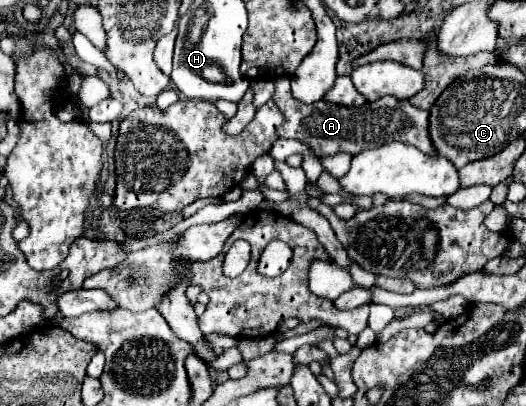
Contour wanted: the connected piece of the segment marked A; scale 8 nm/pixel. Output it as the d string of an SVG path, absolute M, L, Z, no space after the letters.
M286 76L278 78L272 100L286 116L286 122L278 128L278 134L280 138L294 138L310 144L318 156L330 156L336 152L348 152L356 156L360 154L360 150L376 148L394 140L412 144L424 154L434 154L434 146L428 138L428 112L412 106L408 100L380 98L376 102L366 102L364 106L360 106L358 112L358 108L332 106L324 100L318 100L314 104L296 102L296 98L292 98L288 90L290 90L290 80Z

